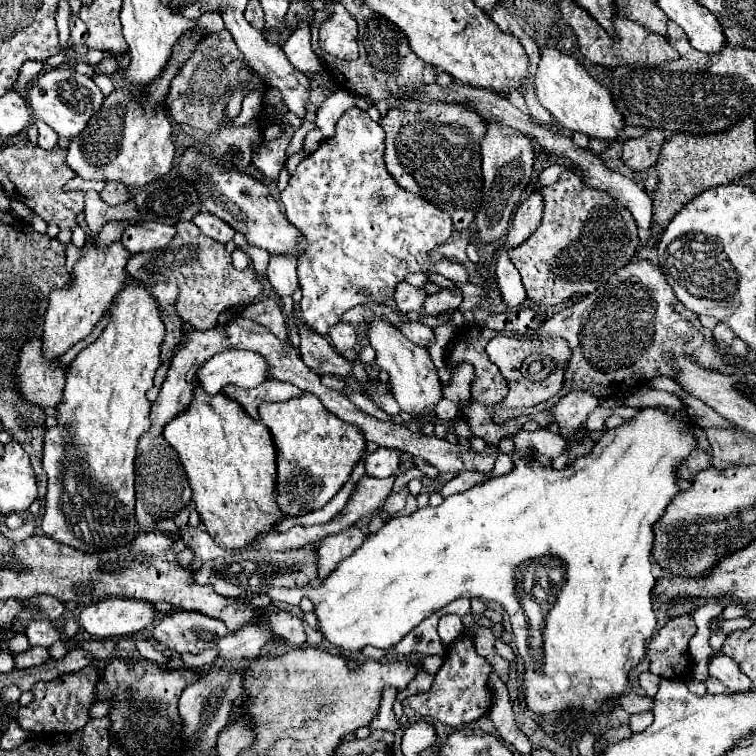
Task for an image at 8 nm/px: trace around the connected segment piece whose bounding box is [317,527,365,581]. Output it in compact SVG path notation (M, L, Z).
M355 527L345 529L337 535L325 537L319 545L319 551L317 551L317 555L319 555L319 563L317 563L319 565L319 577L317 577L317 581L323 581L329 573L333 573L335 567L363 543L363 539L365 539L363 531L355 529Z

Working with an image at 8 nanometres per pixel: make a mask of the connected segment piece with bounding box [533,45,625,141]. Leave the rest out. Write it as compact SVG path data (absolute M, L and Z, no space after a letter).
M545 45L539 51L539 65L533 85L539 103L555 117L561 127L569 131L581 131L589 137L611 141L625 127L621 113L611 101L611 93L603 85L599 85L575 57L559 51L555 45Z

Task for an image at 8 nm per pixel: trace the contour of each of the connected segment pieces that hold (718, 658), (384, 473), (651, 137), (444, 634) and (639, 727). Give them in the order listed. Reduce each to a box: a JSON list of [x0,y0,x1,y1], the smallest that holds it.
[[709,653,753,691],[365,447,401,477],[621,129,665,171],[437,615,463,643],[629,713,653,733]]

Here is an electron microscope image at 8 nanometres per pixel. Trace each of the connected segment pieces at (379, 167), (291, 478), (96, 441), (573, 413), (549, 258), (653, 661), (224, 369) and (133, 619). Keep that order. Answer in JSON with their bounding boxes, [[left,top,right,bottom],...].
[[283,107,469,335],[259,393,365,517],[41,283,165,553],[553,391,599,437],[511,171,639,307],[647,615,695,677],[197,351,269,393],[81,599,155,637]]

